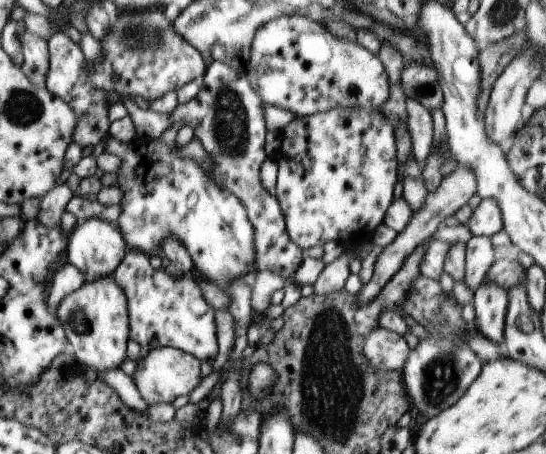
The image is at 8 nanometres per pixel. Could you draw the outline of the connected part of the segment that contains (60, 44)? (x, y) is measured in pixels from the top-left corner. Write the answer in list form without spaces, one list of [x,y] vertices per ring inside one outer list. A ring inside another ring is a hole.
[[[63,30],[54,32],[47,40],[48,69],[44,86],[57,98],[65,101],[75,115],[75,126],[71,142],[82,149],[95,146],[97,142],[108,136],[109,120],[104,105],[105,91],[91,87],[86,79],[86,60],[83,59],[79,45],[70,39]]]

